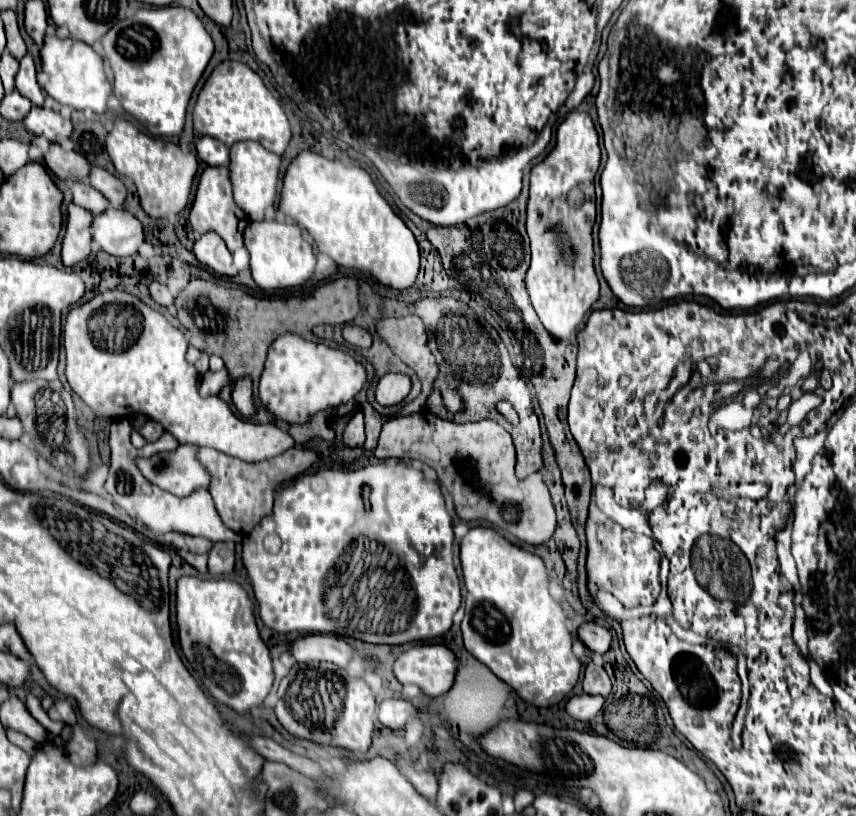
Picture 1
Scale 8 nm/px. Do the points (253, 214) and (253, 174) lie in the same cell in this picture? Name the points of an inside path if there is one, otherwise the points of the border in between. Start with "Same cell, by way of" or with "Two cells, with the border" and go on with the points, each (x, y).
Same cell, by way of (257, 194)

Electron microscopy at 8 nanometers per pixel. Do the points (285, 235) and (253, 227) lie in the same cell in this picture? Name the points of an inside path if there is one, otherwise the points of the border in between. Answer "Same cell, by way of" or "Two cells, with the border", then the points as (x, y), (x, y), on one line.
Same cell, by way of (269, 230)

